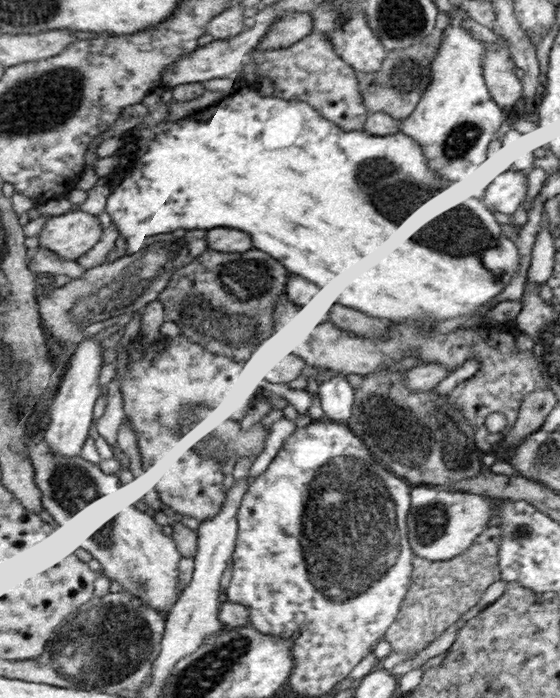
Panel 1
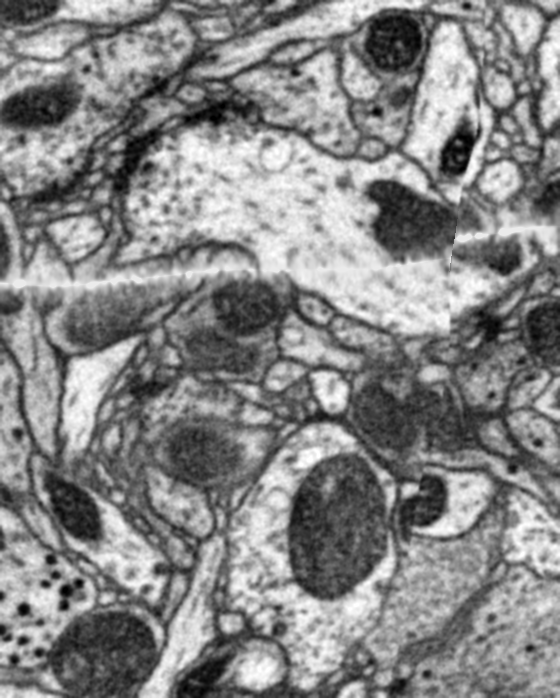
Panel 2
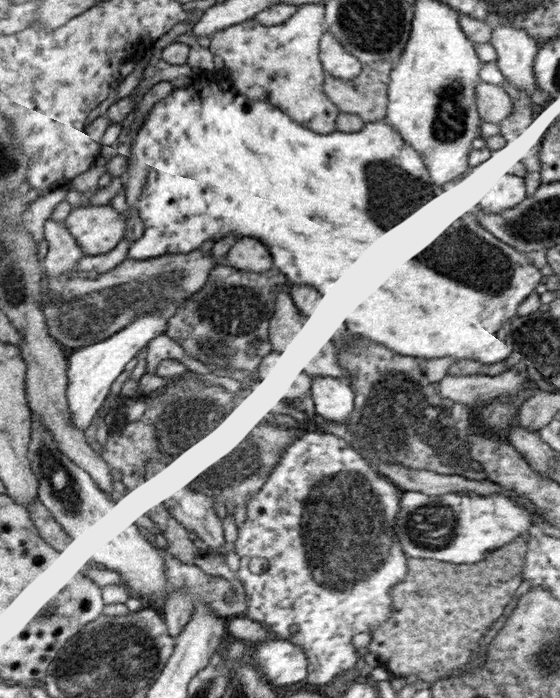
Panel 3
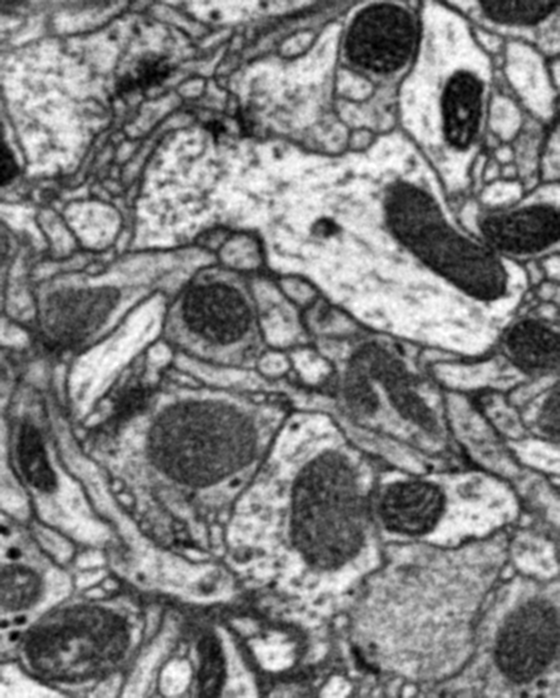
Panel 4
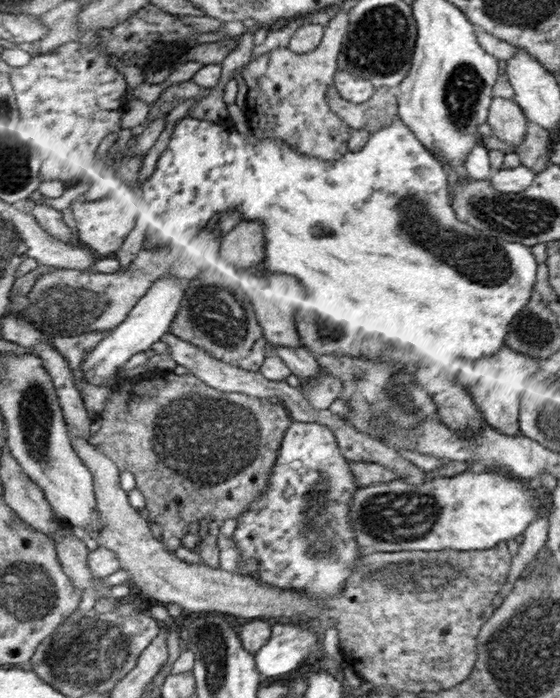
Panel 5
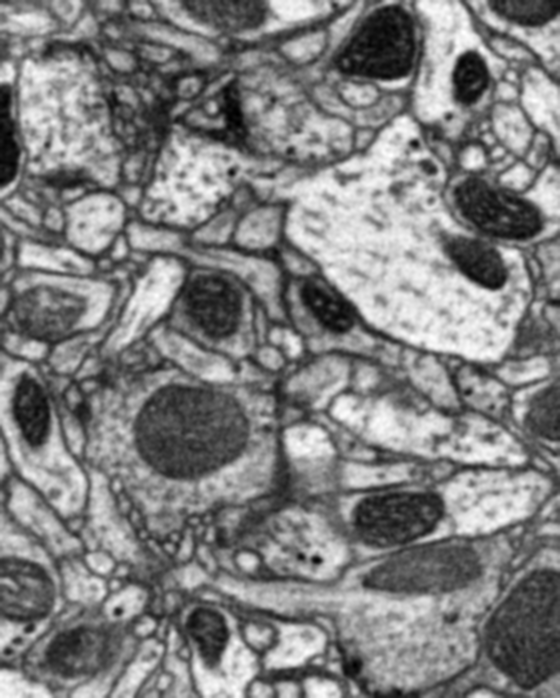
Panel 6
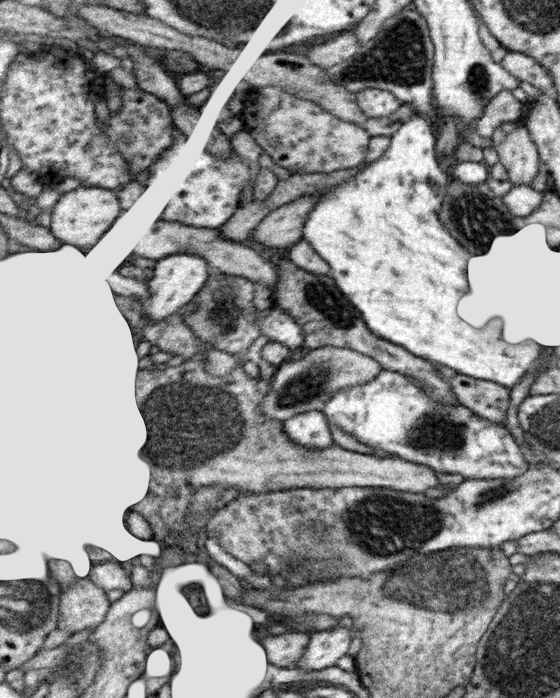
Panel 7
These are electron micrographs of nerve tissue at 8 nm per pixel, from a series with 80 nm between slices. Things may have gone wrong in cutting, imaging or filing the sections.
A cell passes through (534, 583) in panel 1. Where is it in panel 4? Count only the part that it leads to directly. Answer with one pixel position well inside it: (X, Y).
(531, 554)

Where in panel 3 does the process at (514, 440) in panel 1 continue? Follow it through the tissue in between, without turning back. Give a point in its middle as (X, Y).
(538, 410)

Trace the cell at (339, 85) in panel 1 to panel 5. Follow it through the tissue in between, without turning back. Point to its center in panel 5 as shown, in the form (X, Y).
(302, 116)

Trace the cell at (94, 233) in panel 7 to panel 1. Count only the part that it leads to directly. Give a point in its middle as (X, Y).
(72, 235)

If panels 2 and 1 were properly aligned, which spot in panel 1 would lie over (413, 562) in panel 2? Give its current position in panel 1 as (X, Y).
(418, 579)

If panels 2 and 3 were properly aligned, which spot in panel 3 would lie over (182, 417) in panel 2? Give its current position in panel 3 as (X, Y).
(181, 401)

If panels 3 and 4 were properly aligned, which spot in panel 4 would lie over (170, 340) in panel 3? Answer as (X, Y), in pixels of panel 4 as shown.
(166, 343)

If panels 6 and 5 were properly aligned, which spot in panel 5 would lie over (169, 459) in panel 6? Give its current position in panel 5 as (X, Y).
(185, 462)

